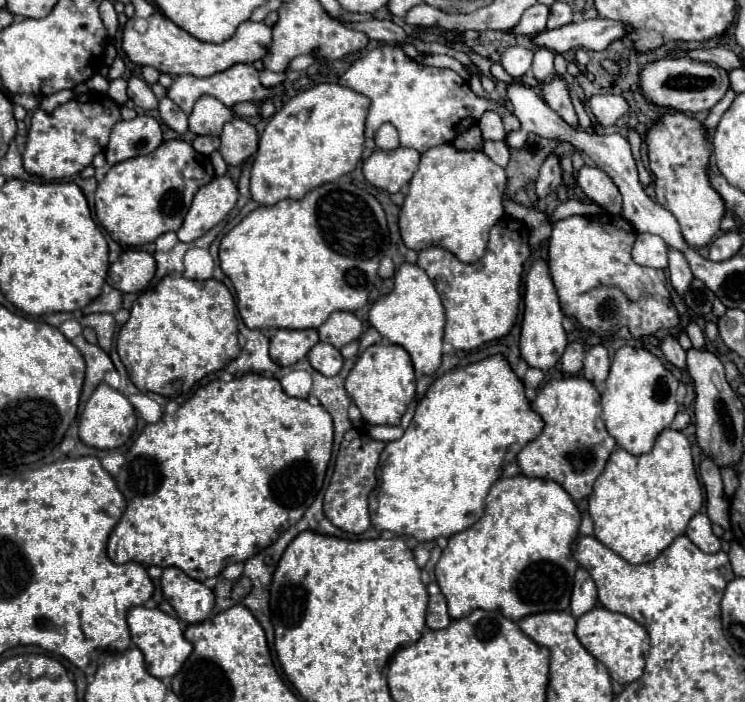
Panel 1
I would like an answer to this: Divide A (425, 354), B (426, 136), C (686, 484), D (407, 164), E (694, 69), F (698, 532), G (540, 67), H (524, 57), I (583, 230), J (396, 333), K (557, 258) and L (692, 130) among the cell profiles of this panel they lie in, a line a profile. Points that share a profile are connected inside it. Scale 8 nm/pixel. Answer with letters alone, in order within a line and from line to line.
A J
B
C
D
E
F
G
H
I K
L

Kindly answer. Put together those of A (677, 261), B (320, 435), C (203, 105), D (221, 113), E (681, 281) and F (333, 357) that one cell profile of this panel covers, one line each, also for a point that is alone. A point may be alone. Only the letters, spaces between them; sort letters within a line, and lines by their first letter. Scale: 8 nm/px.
A E
B
C D
F

